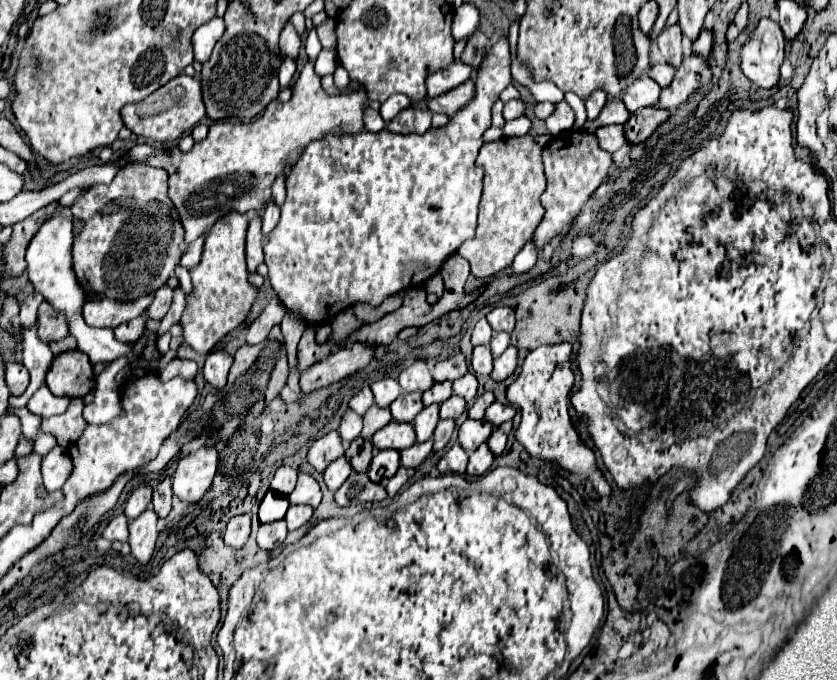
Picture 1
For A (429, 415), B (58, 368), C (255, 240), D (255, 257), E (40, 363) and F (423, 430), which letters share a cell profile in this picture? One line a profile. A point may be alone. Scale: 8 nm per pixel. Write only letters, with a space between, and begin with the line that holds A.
A F
B
C D
E

